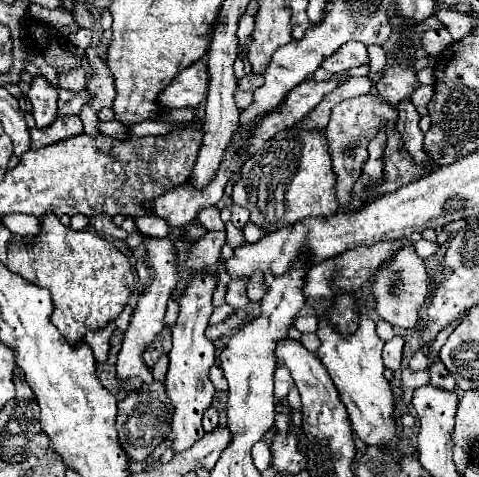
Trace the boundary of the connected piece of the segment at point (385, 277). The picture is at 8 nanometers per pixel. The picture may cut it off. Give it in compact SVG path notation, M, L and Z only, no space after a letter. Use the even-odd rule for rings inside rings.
M409 240L405 242L405 248L401 248L401 252L397 252L397 256L393 256L393 260L389 260L389 264L385 264L385 268L377 272L377 276L373 276L369 288L375 296L375 310L385 322L393 324L397 330L413 330L417 326L419 310L427 298L429 288L425 262L415 252L415 246Z

